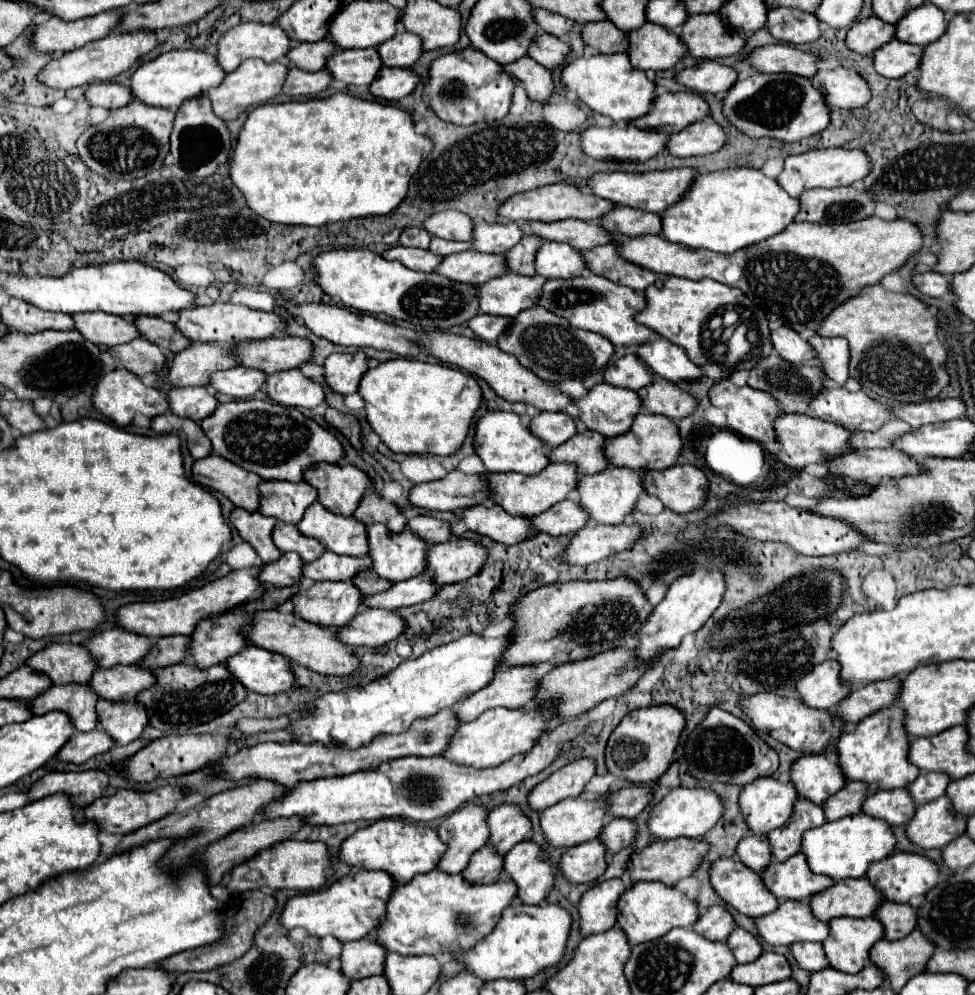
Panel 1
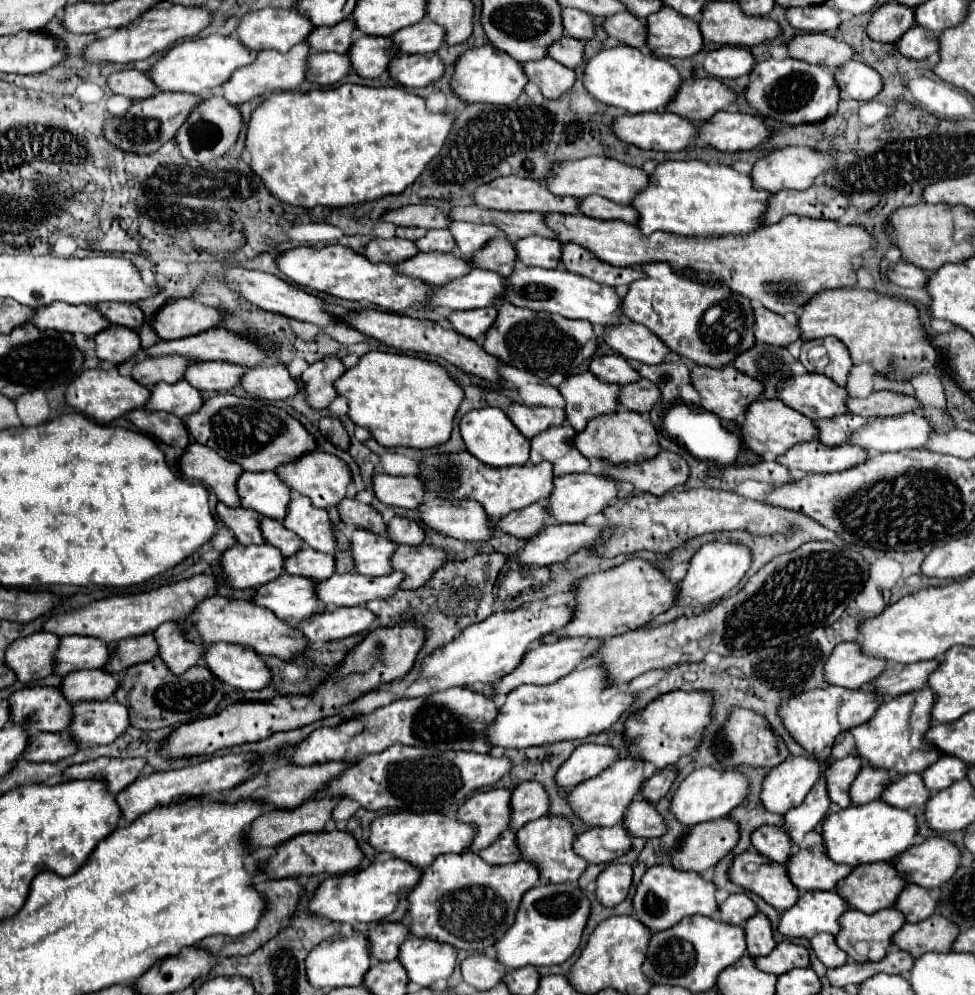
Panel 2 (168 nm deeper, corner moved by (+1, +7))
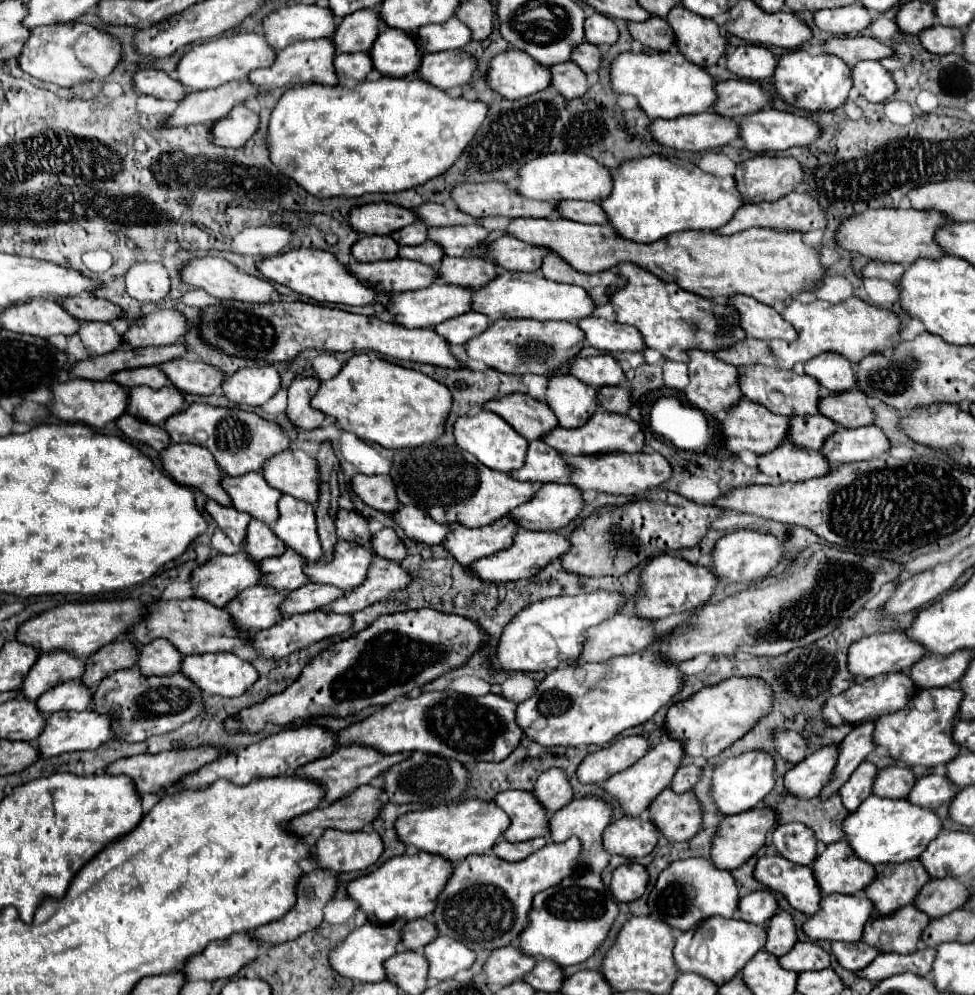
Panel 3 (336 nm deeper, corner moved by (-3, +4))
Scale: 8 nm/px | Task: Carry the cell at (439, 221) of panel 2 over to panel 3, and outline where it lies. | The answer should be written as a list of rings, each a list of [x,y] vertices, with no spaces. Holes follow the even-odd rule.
[[[377,202],[377,204],[365,204],[361,208],[355,208],[349,216],[349,222],[353,230],[363,234],[393,234],[395,230],[401,230],[421,220],[409,208],[391,202]]]

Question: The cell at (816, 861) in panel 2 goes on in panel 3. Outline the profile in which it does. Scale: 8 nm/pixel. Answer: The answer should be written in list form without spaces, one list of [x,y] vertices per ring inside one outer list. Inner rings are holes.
[[[845,840],[829,844],[811,868],[823,894],[859,894],[875,878],[875,868],[857,860]]]

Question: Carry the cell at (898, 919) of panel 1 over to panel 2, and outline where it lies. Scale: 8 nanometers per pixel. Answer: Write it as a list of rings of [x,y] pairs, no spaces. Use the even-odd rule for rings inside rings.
[[[907,885],[901,891],[895,907],[905,915],[907,923],[919,923],[919,921],[923,921],[935,913],[937,899],[931,897],[929,889],[925,889],[925,887]]]

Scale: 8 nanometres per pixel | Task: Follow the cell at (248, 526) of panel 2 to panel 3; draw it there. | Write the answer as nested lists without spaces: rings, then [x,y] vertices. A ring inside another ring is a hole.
[[[207,500],[205,510],[215,518],[219,528],[229,536],[229,540],[237,546],[243,546],[247,536],[247,526],[251,522],[251,516],[245,512],[239,512],[235,508],[225,508],[217,504],[215,500]]]

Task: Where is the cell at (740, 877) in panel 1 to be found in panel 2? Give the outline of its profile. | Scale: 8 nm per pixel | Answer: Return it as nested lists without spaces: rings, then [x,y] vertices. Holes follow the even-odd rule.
[[[757,851],[737,855],[729,869],[729,877],[733,883],[763,897],[779,911],[785,911],[797,903],[799,889],[791,883],[787,867],[769,861]]]

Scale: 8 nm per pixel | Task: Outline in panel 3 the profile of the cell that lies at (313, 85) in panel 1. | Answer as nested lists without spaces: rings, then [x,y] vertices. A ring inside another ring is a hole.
[[[359,52],[359,54],[337,54],[333,60],[335,74],[339,80],[365,80],[367,74],[373,70],[369,54]]]

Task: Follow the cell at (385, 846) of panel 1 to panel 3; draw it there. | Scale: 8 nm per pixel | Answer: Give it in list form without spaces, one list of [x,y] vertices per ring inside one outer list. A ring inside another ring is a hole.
[[[465,800],[461,804],[449,804],[441,808],[427,808],[421,812],[409,812],[397,818],[395,832],[399,842],[413,846],[419,852],[429,852],[443,856],[449,862],[463,860],[469,854],[487,854],[499,840],[501,832],[509,826],[507,814],[493,802],[485,800]]]

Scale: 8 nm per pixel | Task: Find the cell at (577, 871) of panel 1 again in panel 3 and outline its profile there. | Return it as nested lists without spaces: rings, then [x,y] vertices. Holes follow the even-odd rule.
[[[623,816],[621,820],[609,824],[603,832],[605,852],[625,858],[639,858],[651,854],[657,840],[659,834],[649,820],[629,820],[629,816]]]

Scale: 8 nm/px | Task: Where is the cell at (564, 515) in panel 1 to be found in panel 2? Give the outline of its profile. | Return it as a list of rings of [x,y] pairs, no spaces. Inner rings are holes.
[[[539,501],[539,503],[533,503],[525,509],[513,511],[507,517],[501,517],[501,521],[495,521],[493,529],[497,533],[511,535],[511,537],[517,537],[517,539],[529,539],[537,531],[541,531],[543,521],[547,517],[549,517],[549,513],[547,513],[545,505]]]

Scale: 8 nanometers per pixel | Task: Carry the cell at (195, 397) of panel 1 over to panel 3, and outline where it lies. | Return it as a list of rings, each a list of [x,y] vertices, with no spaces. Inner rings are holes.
[[[137,386],[131,390],[127,412],[145,420],[149,424],[163,424],[169,416],[185,408],[185,398],[175,386],[165,386],[161,390]]]

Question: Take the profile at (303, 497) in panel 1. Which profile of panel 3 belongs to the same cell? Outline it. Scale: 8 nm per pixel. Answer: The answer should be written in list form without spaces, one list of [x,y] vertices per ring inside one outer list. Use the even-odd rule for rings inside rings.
[[[249,472],[245,476],[229,476],[223,480],[223,488],[233,500],[233,508],[251,514],[253,518],[275,524],[279,512],[277,512],[277,500],[283,496],[279,490],[267,484],[267,480],[261,476],[261,472]]]

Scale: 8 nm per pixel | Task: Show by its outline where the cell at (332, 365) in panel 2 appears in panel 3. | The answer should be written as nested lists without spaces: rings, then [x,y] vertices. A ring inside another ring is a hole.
[[[307,376],[307,378],[295,380],[289,386],[287,416],[295,422],[295,426],[313,430],[313,428],[321,426],[321,422],[325,420],[325,414],[311,406],[311,398],[319,390],[319,384],[321,384],[321,380],[317,376]]]

